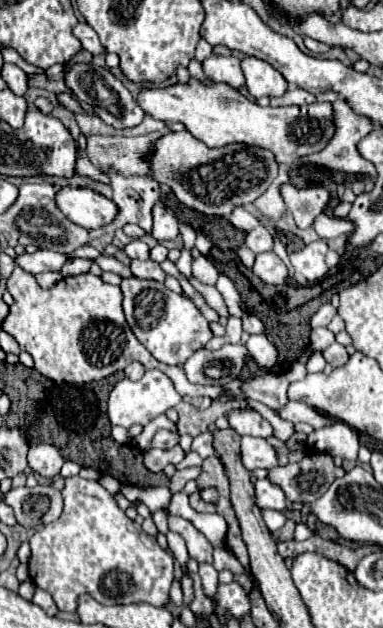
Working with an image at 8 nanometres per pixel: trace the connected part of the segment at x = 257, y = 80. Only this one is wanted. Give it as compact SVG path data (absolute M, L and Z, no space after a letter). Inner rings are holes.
M245 57L241 61L245 79L247 79L247 91L259 99L259 97L281 97L287 91L287 81L285 77L267 61L257 59L257 57Z

